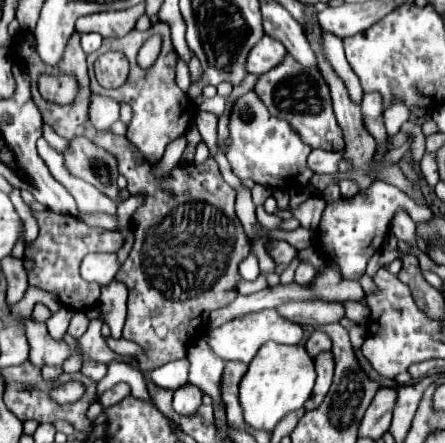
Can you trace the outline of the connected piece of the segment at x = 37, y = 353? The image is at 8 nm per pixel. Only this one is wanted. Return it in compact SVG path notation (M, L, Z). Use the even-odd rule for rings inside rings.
M31 317L23 319L21 323L23 323L25 331L27 331L27 339L29 339L29 345L31 345L29 359L37 367L43 367L43 365L61 365L65 361L65 357L71 353L69 345L57 343L57 341L51 339L51 335L47 333L45 323L37 323Z

